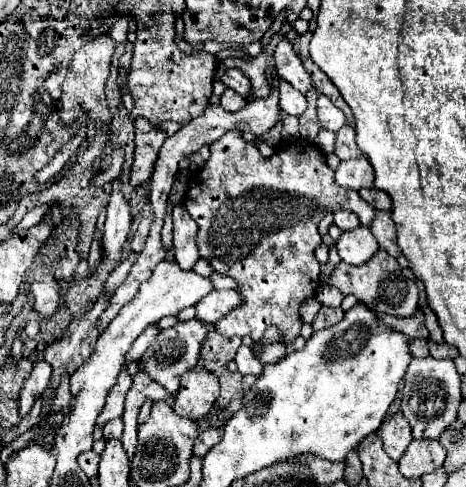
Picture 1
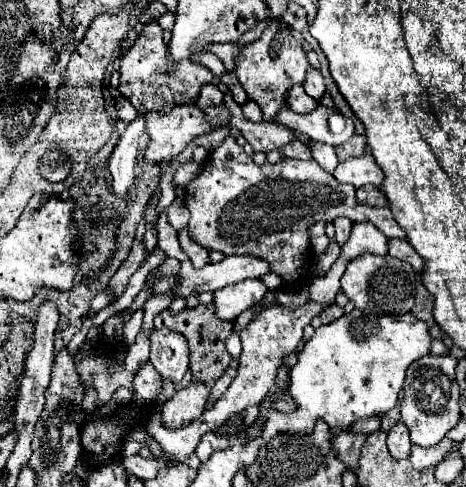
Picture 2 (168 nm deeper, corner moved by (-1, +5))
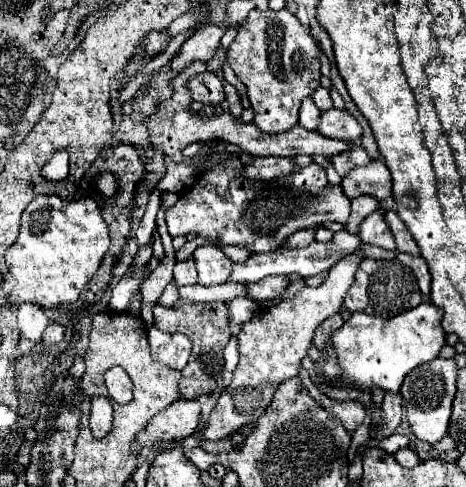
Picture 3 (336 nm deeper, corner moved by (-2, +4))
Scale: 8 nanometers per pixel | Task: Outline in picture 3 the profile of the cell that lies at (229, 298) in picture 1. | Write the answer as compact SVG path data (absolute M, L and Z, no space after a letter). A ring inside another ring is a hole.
M267 276L263 278L263 282L255 282L255 284L245 284L247 290L247 298L251 300L269 300L269 298L279 298L283 294L283 290L287 288L287 278L285 276Z

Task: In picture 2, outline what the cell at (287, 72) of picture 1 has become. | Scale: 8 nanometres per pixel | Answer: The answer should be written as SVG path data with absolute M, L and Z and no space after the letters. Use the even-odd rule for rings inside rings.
M310 67L310 73L306 75L306 85L304 85L304 89L306 89L306 93L308 93L312 99L316 99L316 101L320 101L320 99L324 97L324 91L326 91L326 87L324 87L324 77L322 77L316 69L312 69L312 67Z

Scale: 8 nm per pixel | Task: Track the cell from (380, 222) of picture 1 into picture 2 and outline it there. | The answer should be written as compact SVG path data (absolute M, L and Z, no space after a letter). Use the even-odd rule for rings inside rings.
M390 239L390 251L388 253L394 255L396 259L402 259L402 261L410 263L418 275L424 273L424 259L414 251L414 247L410 247L410 243L398 241L398 239Z

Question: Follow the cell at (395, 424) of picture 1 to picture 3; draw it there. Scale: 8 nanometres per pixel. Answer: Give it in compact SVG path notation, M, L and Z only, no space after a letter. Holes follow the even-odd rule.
M409 446L399 448L399 450L395 452L395 460L397 460L401 466L405 466L405 468L413 468L415 464L419 464L419 462L421 462L421 460L419 460L419 456L417 456Z

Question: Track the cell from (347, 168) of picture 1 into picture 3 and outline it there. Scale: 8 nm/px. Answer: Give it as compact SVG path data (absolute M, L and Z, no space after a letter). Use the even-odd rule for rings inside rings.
M371 160L367 166L351 170L351 174L347 174L347 178L343 178L341 186L349 198L357 198L361 194L371 194L377 200L383 200L383 198L391 196L393 184L391 184L391 172L385 166L385 162Z

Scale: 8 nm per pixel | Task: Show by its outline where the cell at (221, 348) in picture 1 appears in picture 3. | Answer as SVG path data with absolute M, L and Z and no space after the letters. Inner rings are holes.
M177 300L173 308L155 306L153 308L153 324L163 332L181 332L185 334L191 344L191 358L187 366L181 370L183 378L179 382L179 394L187 400L197 400L201 394L215 392L223 382L223 348L231 338L229 330L229 312L223 302L189 302L189 300Z

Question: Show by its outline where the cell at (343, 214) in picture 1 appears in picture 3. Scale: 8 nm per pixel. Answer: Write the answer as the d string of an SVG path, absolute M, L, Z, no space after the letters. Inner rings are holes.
M339 230L335 232L333 240L327 242L327 244L321 244L321 242L313 242L309 244L307 248L281 248L277 252L263 252L263 254L253 254L253 258L249 258L247 262L235 262L233 264L233 270L231 270L231 278L227 278L227 282L259 282L263 280L265 276L281 276L281 274L289 274L289 272L297 272L305 278L309 276L315 276L315 274L321 274L323 270L335 266L335 262L339 262L339 258L355 252L359 248L361 240L357 234L351 234L347 230Z

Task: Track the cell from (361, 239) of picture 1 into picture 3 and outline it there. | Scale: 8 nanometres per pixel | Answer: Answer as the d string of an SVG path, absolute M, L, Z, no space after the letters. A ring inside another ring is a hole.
M379 206L377 212L373 212L367 220L363 220L363 226L359 228L359 238L361 244L373 244L385 250L397 250L395 238L391 236L391 230L383 218L383 206Z

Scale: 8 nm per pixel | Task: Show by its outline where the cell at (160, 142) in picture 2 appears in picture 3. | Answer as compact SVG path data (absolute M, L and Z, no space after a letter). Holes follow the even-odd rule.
M181 72L173 82L173 95L171 100L162 102L159 104L159 110L151 116L149 120L149 140L151 140L151 146L159 152L163 152L165 156L169 156L173 162L181 164L183 162L183 148L187 148L189 144L193 142L211 142L211 140L225 140L225 142L231 142L239 148L243 148L245 152L249 154L255 154L255 156L299 156L299 154L307 154L307 156L313 156L313 154L321 154L321 156L335 156L335 154L341 154L345 150L351 148L351 144L347 142L339 142L339 140L331 140L331 138L325 138L321 136L319 132L309 132L309 130L303 130L303 126L293 126L291 130L287 132L281 132L281 134L263 134L257 130L257 126L253 122L245 124L241 122L239 118L231 118L229 112L223 112L223 116L205 116L205 114L199 114L199 112L193 112L191 110L191 94L187 90L187 82L189 76L193 74L187 74L187 72Z

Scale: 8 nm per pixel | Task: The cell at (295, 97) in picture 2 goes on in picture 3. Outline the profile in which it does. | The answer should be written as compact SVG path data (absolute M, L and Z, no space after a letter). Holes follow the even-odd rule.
M305 98L301 102L301 110L299 110L299 124L307 130L315 130L319 124L319 108L315 106L315 102L311 98Z

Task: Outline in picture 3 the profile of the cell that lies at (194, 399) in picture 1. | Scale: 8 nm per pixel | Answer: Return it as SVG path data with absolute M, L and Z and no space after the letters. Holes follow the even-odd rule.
M185 398L175 400L171 406L161 410L151 422L147 424L147 430L139 434L137 442L133 446L133 452L139 452L141 448L151 448L159 440L185 440L191 436L197 426L199 426L199 416L201 416L201 404L187 402Z

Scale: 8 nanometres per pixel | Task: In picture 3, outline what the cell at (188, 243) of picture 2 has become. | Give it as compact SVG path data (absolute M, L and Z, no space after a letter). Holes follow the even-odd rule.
M215 244L199 246L193 254L193 260L195 260L197 272L199 272L197 284L201 284L201 286L223 284L227 280L227 276L231 274L231 260Z

